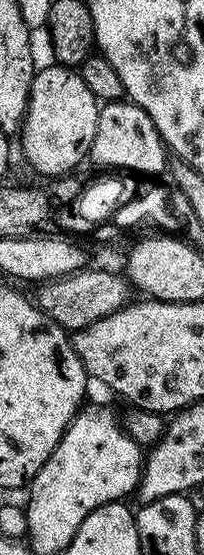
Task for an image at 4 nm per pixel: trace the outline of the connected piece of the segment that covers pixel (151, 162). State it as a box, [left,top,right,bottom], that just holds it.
[77,55,169,175]

